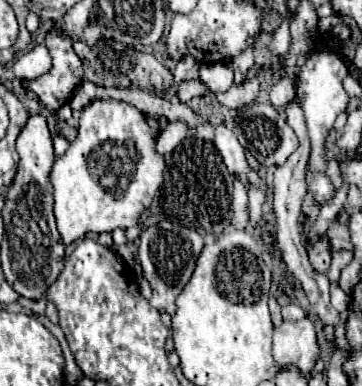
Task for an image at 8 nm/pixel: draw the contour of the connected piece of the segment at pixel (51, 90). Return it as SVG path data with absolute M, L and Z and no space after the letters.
M60 33L46 35L46 47L52 55L52 71L38 77L36 81L24 83L24 87L32 89L46 109L56 111L72 97L72 91L82 79L82 61L76 57L72 49L72 41Z

